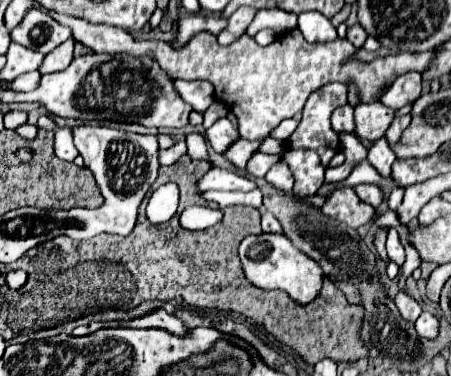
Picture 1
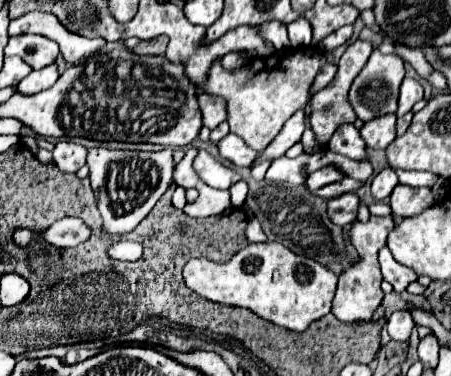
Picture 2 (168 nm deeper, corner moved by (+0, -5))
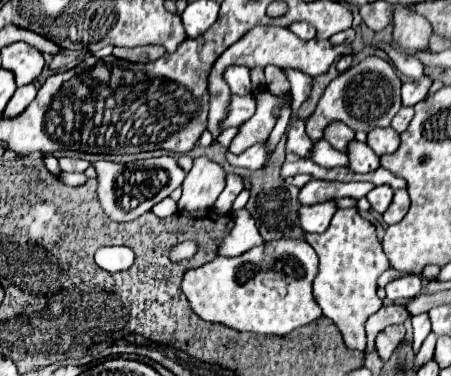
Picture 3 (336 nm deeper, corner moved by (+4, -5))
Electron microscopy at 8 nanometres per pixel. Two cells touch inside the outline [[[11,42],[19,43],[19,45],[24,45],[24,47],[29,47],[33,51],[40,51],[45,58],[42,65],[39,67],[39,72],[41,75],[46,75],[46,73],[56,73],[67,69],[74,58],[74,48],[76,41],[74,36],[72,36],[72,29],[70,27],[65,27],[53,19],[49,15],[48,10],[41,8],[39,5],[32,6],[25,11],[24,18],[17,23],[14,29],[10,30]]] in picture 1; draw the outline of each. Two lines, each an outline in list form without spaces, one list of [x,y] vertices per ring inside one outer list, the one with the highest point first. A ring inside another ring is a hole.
[[[39,5],[25,11],[24,18],[10,30],[11,42],[40,51],[44,56],[72,36],[72,29],[65,27]]]
[[[71,36],[59,47],[56,47],[54,51],[47,53],[42,65],[39,67],[40,74],[46,75],[46,73],[56,73],[67,69],[73,61],[75,45],[74,36]]]

